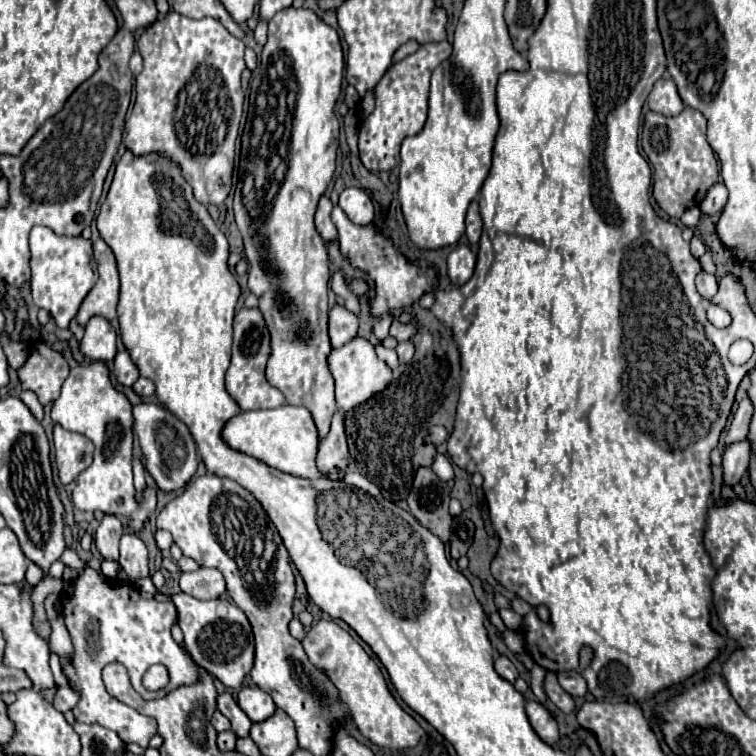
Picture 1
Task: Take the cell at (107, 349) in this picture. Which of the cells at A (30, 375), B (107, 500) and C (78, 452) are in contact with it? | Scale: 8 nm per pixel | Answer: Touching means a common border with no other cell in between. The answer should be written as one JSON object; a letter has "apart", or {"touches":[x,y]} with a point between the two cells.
{"A":"apart","B":{"touches":[99,360]},"C":"apart"}

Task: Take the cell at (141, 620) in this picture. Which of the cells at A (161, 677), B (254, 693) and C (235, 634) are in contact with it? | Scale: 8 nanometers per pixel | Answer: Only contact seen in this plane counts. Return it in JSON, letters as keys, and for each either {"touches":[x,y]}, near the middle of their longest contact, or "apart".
{"A":{"touches":[146,671]},"B":"apart","C":{"touches":[176,610]}}

